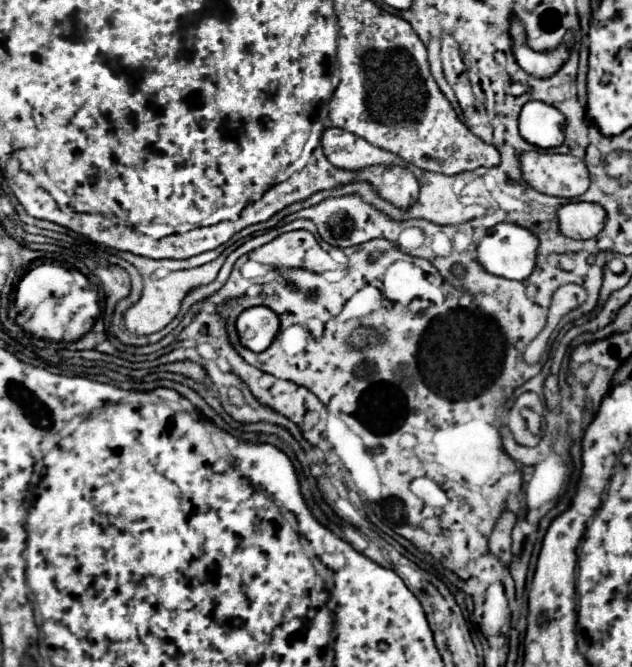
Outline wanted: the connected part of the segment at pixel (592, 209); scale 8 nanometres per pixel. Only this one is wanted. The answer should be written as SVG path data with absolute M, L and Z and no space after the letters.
M568 202L556 210L556 220L560 232L574 240L594 238L606 220L606 212L598 204L588 202Z

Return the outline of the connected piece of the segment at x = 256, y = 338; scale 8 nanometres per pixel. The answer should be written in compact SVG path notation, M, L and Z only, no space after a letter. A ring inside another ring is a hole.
M254 306L238 314L236 330L240 344L252 352L266 350L280 328L278 316L266 306Z

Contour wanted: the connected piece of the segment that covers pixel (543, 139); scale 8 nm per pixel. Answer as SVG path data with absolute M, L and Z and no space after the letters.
M528 102L520 112L520 134L538 148L558 148L564 142L566 118L544 102Z

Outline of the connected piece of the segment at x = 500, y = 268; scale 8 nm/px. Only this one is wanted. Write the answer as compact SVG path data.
M508 222L490 228L476 246L478 262L482 264L482 268L494 276L502 276L508 280L526 280L532 274L536 266L536 250L538 250L538 238L530 230Z

